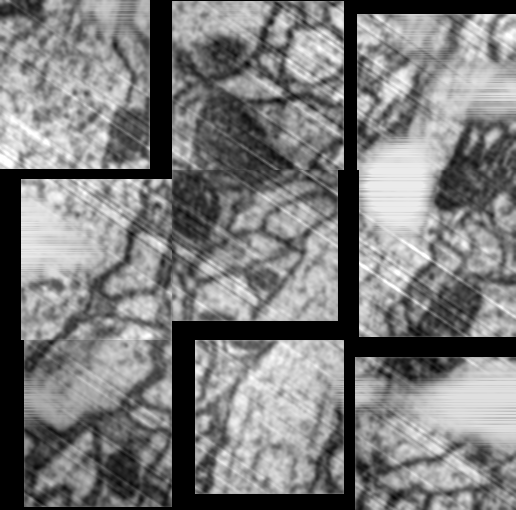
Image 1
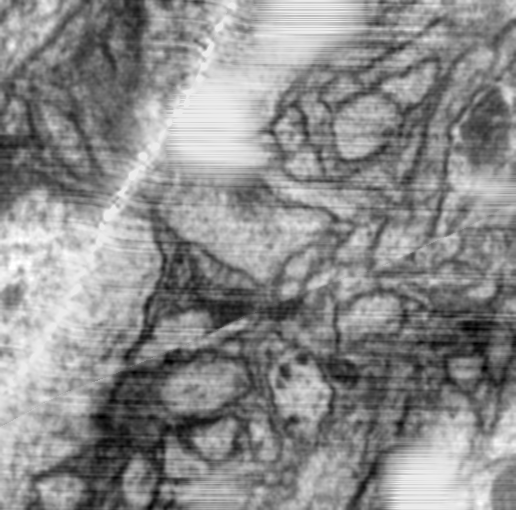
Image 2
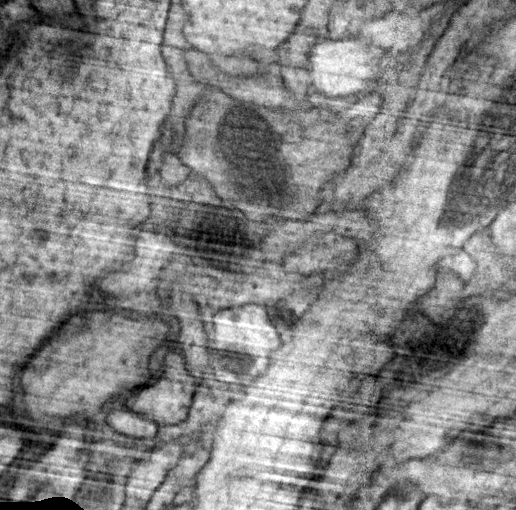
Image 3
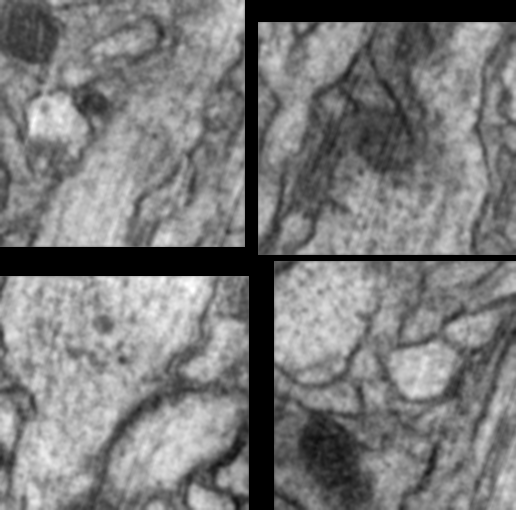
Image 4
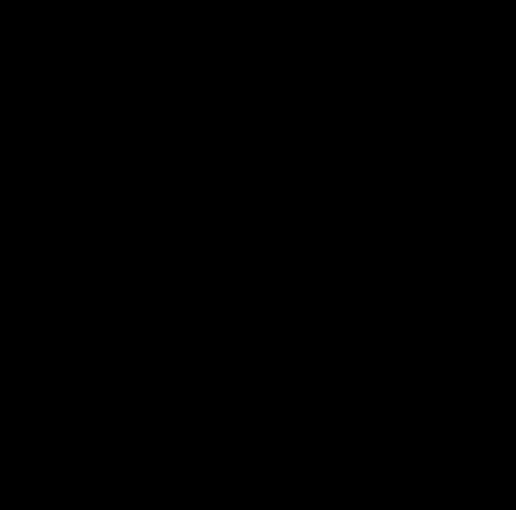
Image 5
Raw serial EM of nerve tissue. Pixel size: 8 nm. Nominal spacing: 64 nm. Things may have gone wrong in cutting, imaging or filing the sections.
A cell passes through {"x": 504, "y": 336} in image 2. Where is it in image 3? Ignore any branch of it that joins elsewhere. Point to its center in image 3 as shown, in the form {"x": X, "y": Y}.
{"x": 447, "y": 290}

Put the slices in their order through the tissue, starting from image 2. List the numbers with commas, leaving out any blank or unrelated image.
2, 4, 3, 1

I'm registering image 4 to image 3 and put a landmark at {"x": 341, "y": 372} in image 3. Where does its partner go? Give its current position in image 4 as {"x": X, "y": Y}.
{"x": 153, "y": 151}

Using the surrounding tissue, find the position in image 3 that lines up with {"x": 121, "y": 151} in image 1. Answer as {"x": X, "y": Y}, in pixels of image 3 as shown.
{"x": 162, "y": 159}

